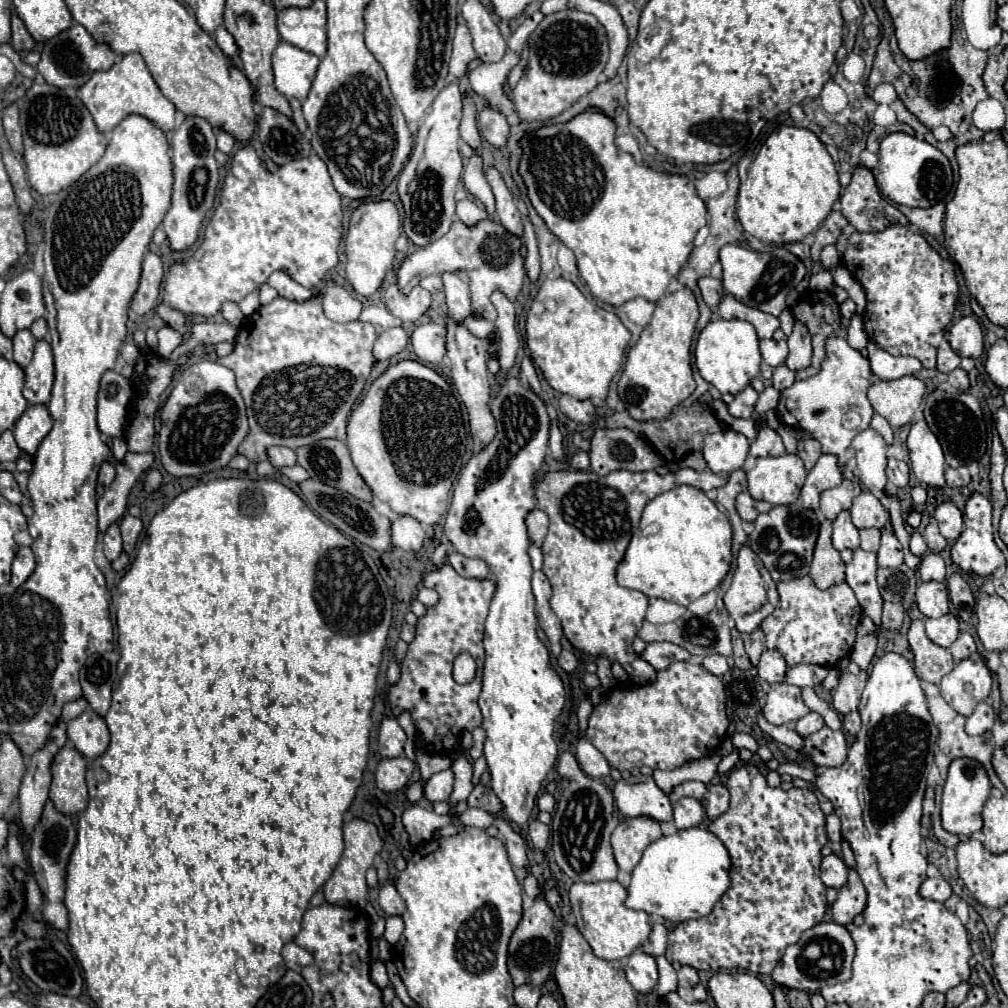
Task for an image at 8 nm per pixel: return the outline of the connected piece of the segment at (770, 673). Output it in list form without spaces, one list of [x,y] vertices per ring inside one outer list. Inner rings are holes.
[[[765,649],[761,653],[757,669],[759,669],[759,677],[771,685],[771,683],[781,683],[785,679],[787,663],[785,663],[785,659],[783,659],[783,655],[779,651]]]

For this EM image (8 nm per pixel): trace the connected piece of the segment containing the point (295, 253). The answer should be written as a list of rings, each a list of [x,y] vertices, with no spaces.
[[[243,145],[235,155],[227,171],[221,203],[215,209],[213,219],[205,229],[201,247],[185,263],[171,267],[165,279],[163,301],[173,309],[189,315],[215,315],[225,301],[241,301],[245,295],[255,291],[273,271],[285,269],[287,275],[303,285],[305,289],[319,289],[327,273],[339,263],[339,241],[343,235],[343,209],[341,195],[335,191],[325,161],[319,155],[311,155],[299,161],[281,165],[279,171],[271,173],[265,169],[251,145]]]

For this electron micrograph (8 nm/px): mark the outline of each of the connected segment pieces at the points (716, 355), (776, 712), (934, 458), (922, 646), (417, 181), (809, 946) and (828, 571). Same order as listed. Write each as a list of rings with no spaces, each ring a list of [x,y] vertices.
[[[713,319],[707,323],[707,327],[699,333],[697,345],[695,345],[695,365],[701,373],[701,377],[715,385],[721,393],[741,393],[749,381],[759,373],[761,365],[761,353],[759,353],[759,337],[755,333],[755,327],[747,321],[739,319]]]
[[[779,685],[767,693],[767,701],[763,707],[763,717],[771,725],[785,725],[789,721],[797,721],[809,713],[807,705],[801,697],[801,689],[795,685]]]
[[[925,419],[913,423],[907,437],[907,449],[911,457],[911,469],[917,479],[927,483],[929,487],[945,485],[943,449]]]
[[[913,619],[907,629],[907,639],[911,645],[911,651],[915,655],[915,671],[923,681],[939,685],[941,679],[953,671],[955,661],[949,653],[949,649],[943,649],[935,645],[927,635],[921,619]]]
[[[453,81],[437,95],[437,99],[431,105],[431,111],[423,119],[417,131],[411,157],[403,167],[397,183],[397,191],[405,209],[403,231],[417,247],[435,243],[449,231],[453,223],[455,189],[463,171],[459,145],[457,145],[459,121],[461,121],[461,93],[457,81]]]
[[[823,921],[801,935],[795,945],[789,945],[783,959],[773,971],[773,979],[779,985],[789,989],[801,989],[807,993],[815,993],[825,985],[835,985],[839,981],[847,981],[851,977],[851,963],[855,959],[855,943],[849,931],[833,921]]]
[[[819,515],[821,529],[815,545],[815,555],[811,563],[809,577],[819,589],[829,589],[833,585],[845,583],[845,563],[839,557],[839,551],[831,543],[831,521]]]

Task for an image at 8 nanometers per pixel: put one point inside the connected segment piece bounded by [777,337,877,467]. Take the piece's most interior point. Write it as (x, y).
(833, 406)

